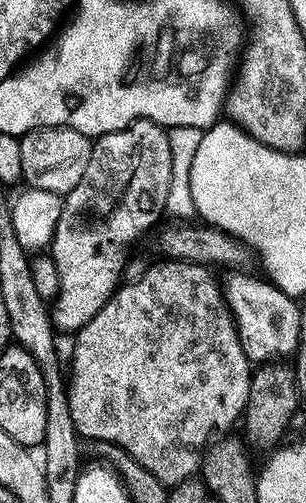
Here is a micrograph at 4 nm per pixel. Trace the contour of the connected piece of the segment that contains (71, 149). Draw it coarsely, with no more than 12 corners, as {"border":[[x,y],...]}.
{"border":[[65,126],[18,137],[27,188],[66,197],[92,137]]}

